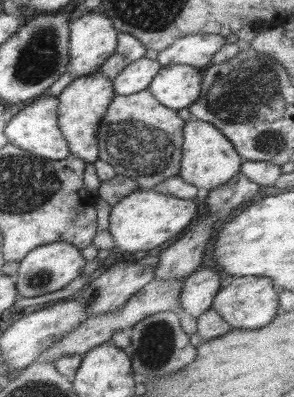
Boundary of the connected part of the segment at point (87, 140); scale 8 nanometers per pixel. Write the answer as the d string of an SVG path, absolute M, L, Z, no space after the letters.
M98 71L74 78L58 94L57 123L66 139L69 151L86 163L93 163L98 158L97 128L105 115L107 105L114 96L112 79Z

